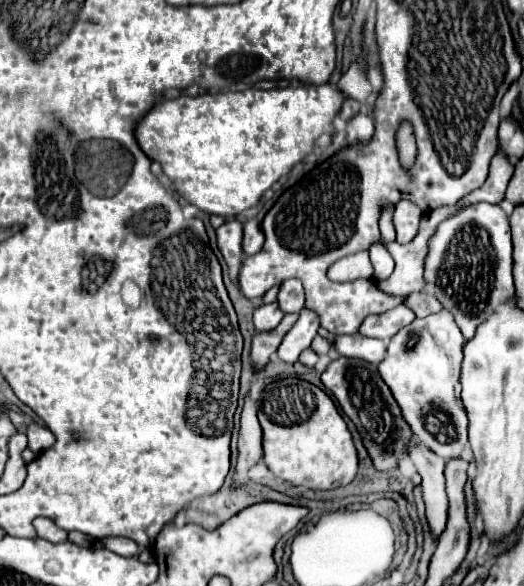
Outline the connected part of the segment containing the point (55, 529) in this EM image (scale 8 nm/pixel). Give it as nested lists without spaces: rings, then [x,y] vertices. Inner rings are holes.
[[[35,518],[33,526],[37,534],[47,542],[67,542],[67,532],[59,530],[59,526],[55,526],[55,522],[51,522],[49,518]]]

